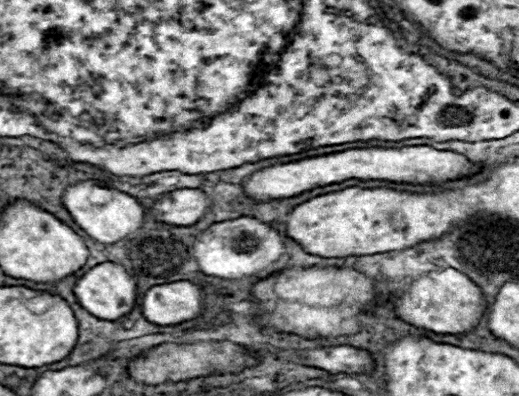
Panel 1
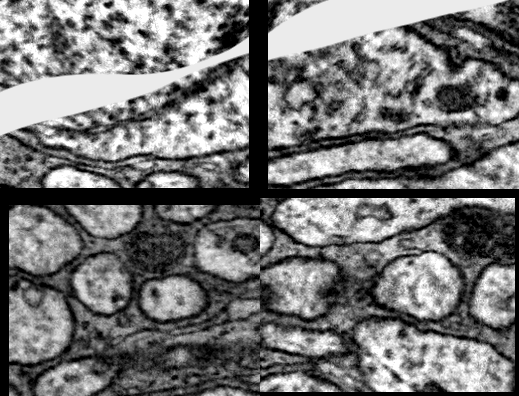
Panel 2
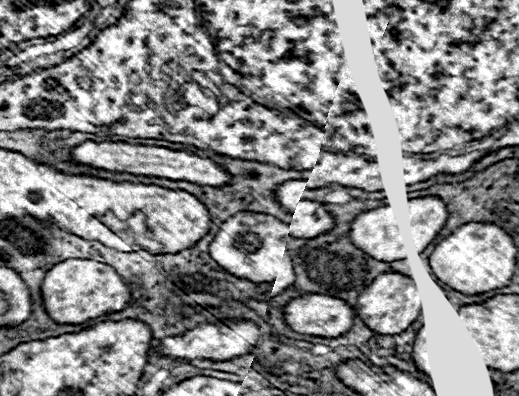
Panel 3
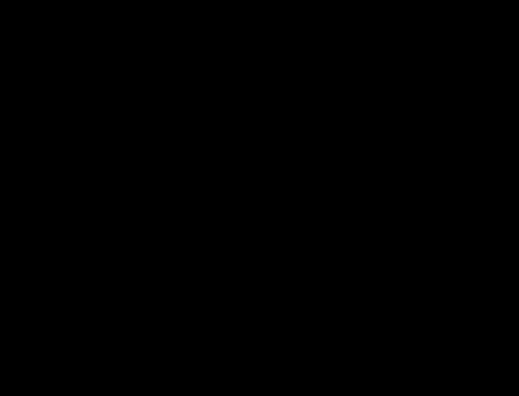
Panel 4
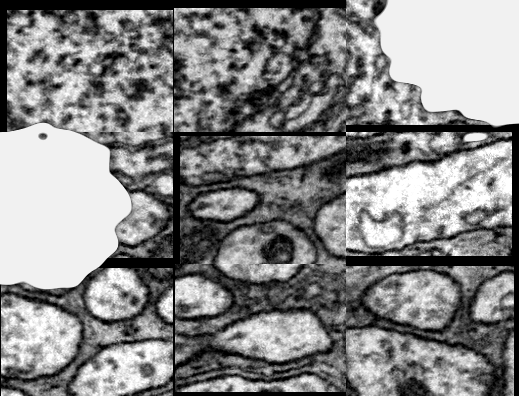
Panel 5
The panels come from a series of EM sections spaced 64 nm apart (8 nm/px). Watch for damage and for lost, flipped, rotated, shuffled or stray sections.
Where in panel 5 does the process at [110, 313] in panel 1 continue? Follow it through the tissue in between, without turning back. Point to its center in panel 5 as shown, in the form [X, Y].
[117, 293]

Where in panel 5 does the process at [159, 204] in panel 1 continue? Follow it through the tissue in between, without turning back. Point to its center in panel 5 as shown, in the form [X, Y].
[225, 204]

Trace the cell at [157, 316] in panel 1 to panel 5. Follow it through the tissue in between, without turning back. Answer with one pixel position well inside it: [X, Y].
[189, 297]

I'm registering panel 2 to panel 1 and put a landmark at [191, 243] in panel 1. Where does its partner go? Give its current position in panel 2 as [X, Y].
[186, 239]

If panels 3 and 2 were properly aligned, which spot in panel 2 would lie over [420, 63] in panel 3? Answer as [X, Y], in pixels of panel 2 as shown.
[72, 5]

